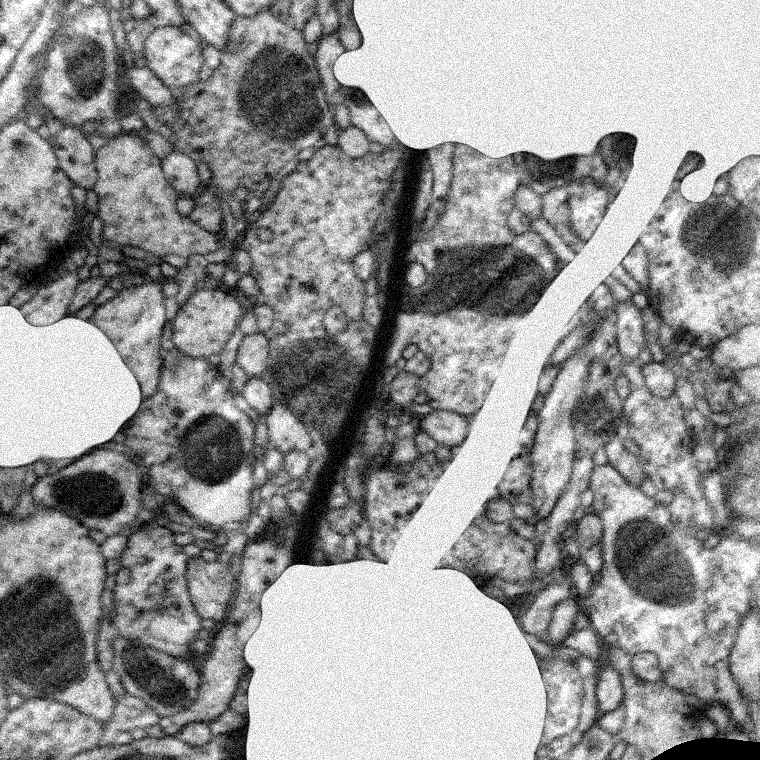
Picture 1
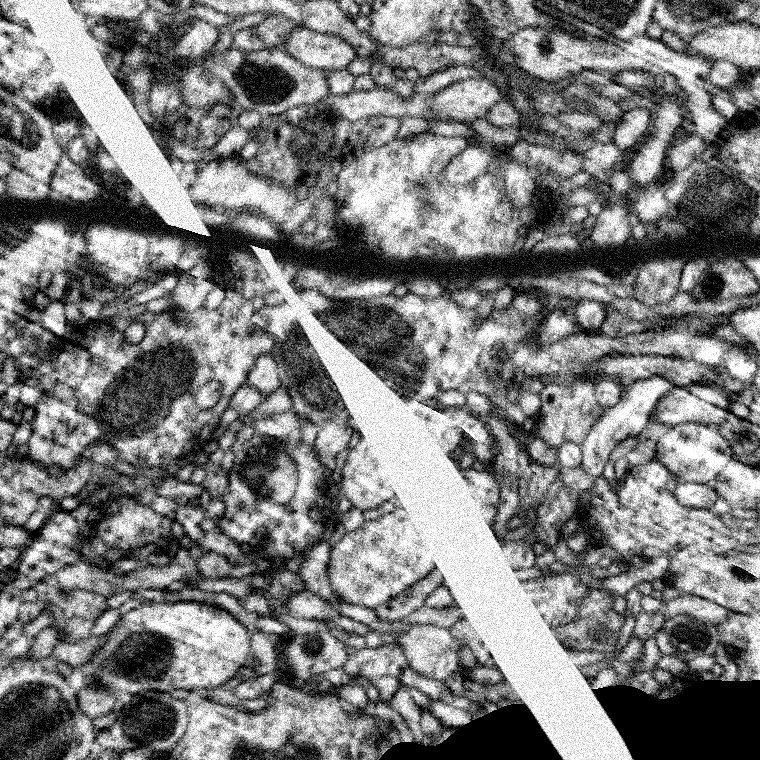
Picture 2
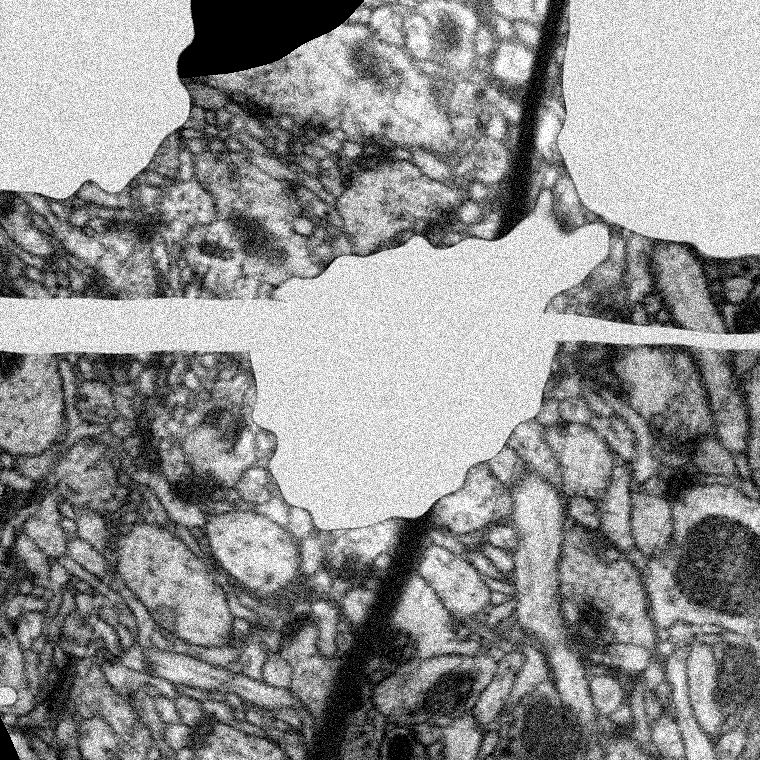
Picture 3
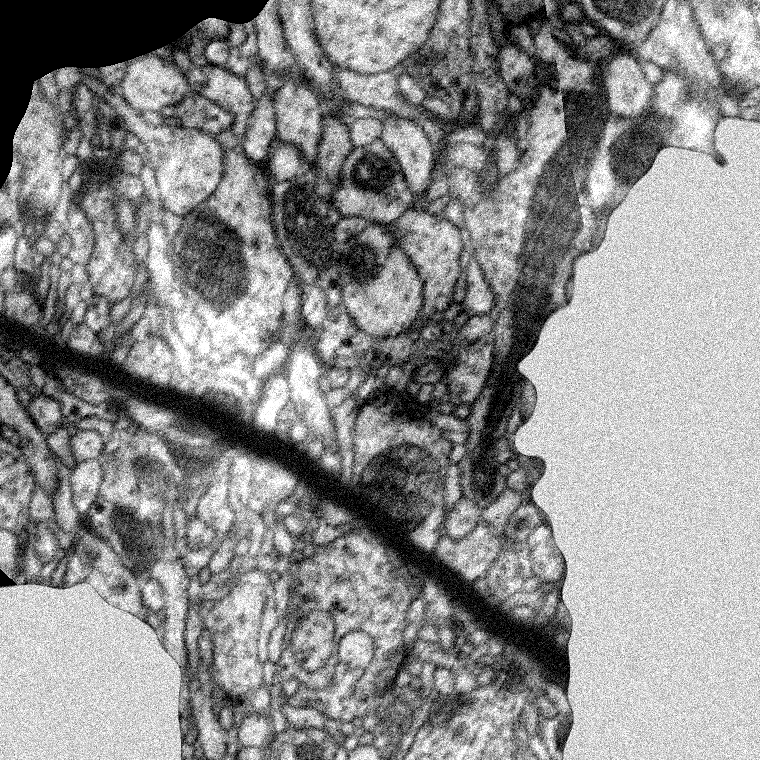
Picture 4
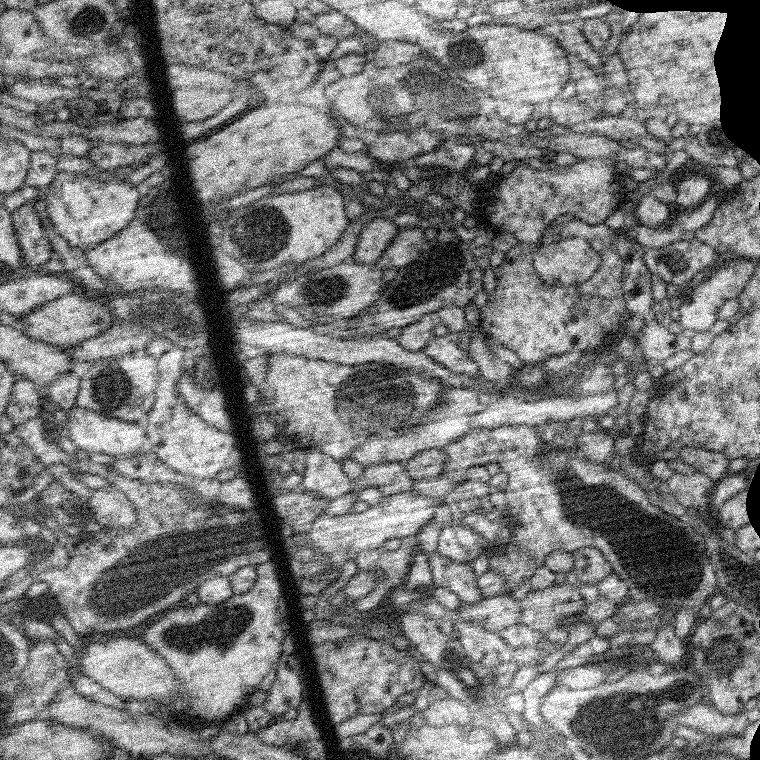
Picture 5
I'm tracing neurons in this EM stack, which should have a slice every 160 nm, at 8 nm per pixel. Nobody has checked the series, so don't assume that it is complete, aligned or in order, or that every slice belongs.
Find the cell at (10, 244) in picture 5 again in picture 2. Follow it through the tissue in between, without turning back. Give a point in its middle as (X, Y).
(384, 354)

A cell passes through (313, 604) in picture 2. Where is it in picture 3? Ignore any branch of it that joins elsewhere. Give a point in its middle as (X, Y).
(92, 524)

